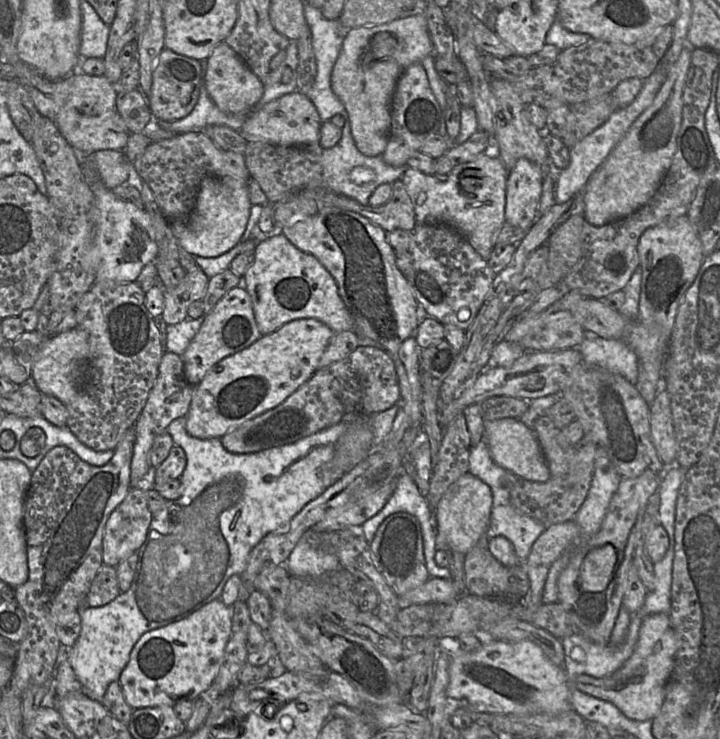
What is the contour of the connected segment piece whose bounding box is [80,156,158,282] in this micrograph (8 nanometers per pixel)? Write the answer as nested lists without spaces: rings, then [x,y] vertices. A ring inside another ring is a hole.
[[[81,158],[80,166],[84,180],[94,194],[99,219],[96,225],[96,245],[99,252],[97,279],[111,279],[118,282],[135,282],[142,268],[158,255],[156,226],[146,209],[122,200],[100,179],[96,165],[87,158]]]

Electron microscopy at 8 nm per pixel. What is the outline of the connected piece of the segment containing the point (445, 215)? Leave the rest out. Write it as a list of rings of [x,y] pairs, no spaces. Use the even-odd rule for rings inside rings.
[[[483,153],[472,161],[456,166],[446,176],[425,174],[408,167],[401,176],[401,180],[412,200],[416,224],[441,222],[451,226],[470,243],[483,259],[487,260],[494,247],[496,235],[505,222],[507,174],[500,157],[489,157]]]

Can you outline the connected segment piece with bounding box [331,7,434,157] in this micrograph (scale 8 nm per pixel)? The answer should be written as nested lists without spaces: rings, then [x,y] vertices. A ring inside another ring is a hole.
[[[423,11],[399,18],[386,24],[351,28],[345,36],[340,54],[331,74],[331,88],[344,104],[351,133],[358,150],[366,156],[382,155],[388,144],[391,128],[391,104],[398,79],[405,69],[432,55],[433,43],[428,30],[428,21]]]

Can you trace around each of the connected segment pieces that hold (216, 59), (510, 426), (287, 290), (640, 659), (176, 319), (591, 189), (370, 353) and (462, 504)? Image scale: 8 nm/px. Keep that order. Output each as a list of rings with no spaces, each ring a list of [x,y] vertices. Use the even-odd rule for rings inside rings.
[[[220,42],[207,59],[207,69],[203,74],[211,99],[226,114],[247,113],[261,99],[264,85],[242,58],[225,42]]]
[[[519,419],[484,421],[484,439],[494,462],[518,478],[536,482],[547,482],[551,479],[549,467],[535,433]]]
[[[277,234],[259,241],[253,252],[254,262],[241,280],[250,296],[254,318],[261,335],[270,334],[285,323],[301,318],[317,319],[326,324],[334,333],[353,331],[353,318],[339,295],[335,279],[315,256],[297,248],[284,234]]]
[[[651,614],[642,619],[632,653],[616,671],[602,678],[580,674],[572,680],[571,686],[613,703],[632,719],[652,720],[663,704],[666,686],[674,667],[676,651],[677,638],[668,614]]]
[[[197,266],[186,271],[181,282],[170,289],[163,289],[163,311],[161,317],[166,325],[177,324],[187,318],[189,305],[202,300],[209,277]]]
[[[688,45],[682,49],[678,59],[670,65],[666,79],[653,103],[638,116],[607,159],[587,182],[583,189],[584,218],[591,225],[602,226],[630,215],[646,204],[660,187],[676,151],[677,135],[682,121],[683,90],[691,64],[693,48]]]
[[[359,345],[344,359],[313,375],[279,405],[228,431],[220,442],[236,454],[290,444],[354,416],[370,416],[398,405],[400,387],[392,359],[379,347]]]
[[[467,472],[445,491],[435,509],[437,533],[444,537],[453,550],[466,555],[486,534],[492,502],[491,488],[481,479]]]

